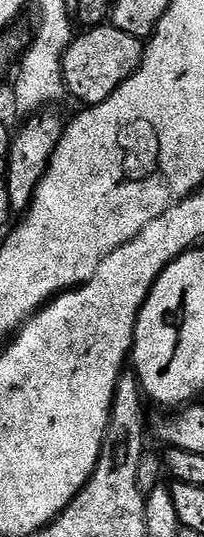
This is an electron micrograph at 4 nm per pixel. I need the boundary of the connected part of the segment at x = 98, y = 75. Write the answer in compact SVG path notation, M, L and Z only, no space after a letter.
M104 23L84 28L74 38L63 57L63 81L68 94L80 101L80 106L90 107L105 103L121 83L125 83L139 70L143 62L144 42L121 31L115 25Z

